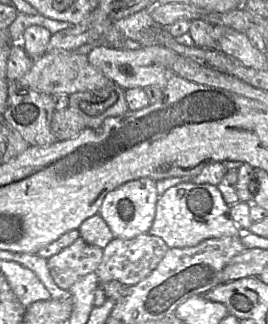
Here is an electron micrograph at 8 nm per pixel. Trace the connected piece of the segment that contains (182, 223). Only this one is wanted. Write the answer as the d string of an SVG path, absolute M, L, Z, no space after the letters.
M185 179L159 196L155 218L148 233L162 238L169 248L186 248L207 239L241 237L243 231L248 230L241 230L232 220L229 205L217 186L196 184L191 179Z

